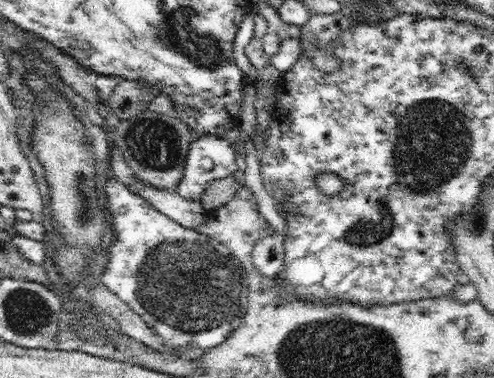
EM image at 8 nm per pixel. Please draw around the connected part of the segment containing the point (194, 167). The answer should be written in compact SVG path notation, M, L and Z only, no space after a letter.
M218 135L195 138L186 158L183 177L174 190L191 201L200 201L208 182L234 175L236 152L230 141Z

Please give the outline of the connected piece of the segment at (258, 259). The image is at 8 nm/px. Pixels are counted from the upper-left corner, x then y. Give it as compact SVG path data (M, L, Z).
M270 227L269 233L254 245L252 260L256 269L264 276L277 278L284 266L285 239Z

